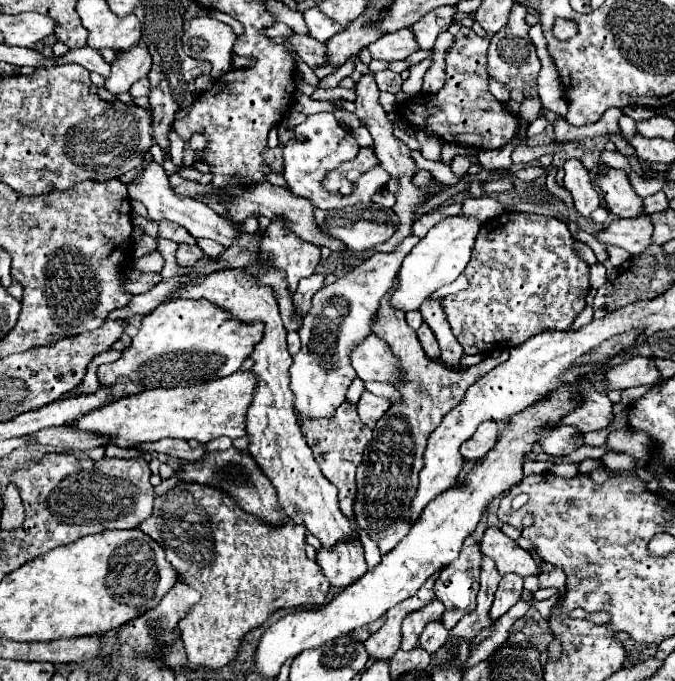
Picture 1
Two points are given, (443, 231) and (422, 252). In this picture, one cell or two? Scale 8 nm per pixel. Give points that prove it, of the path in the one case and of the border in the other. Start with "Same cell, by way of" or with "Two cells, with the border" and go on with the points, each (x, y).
Same cell, by way of (436, 246)

